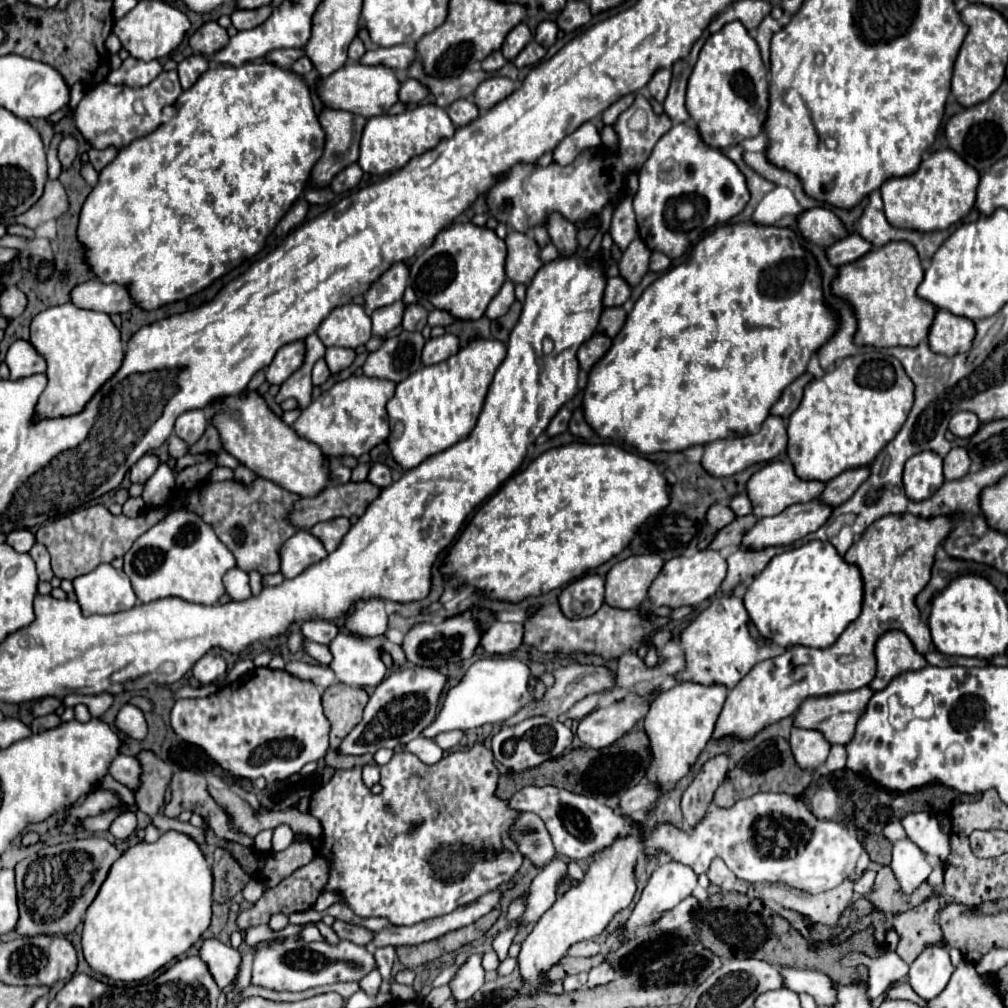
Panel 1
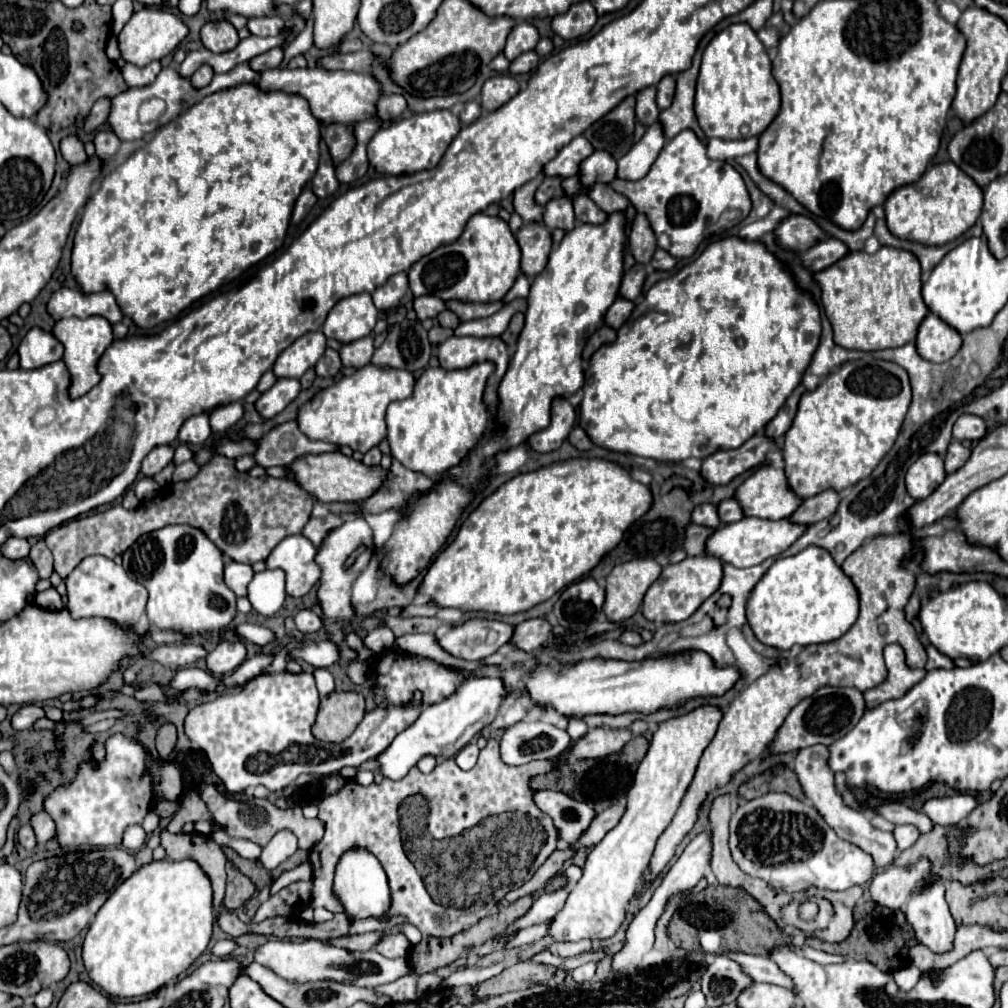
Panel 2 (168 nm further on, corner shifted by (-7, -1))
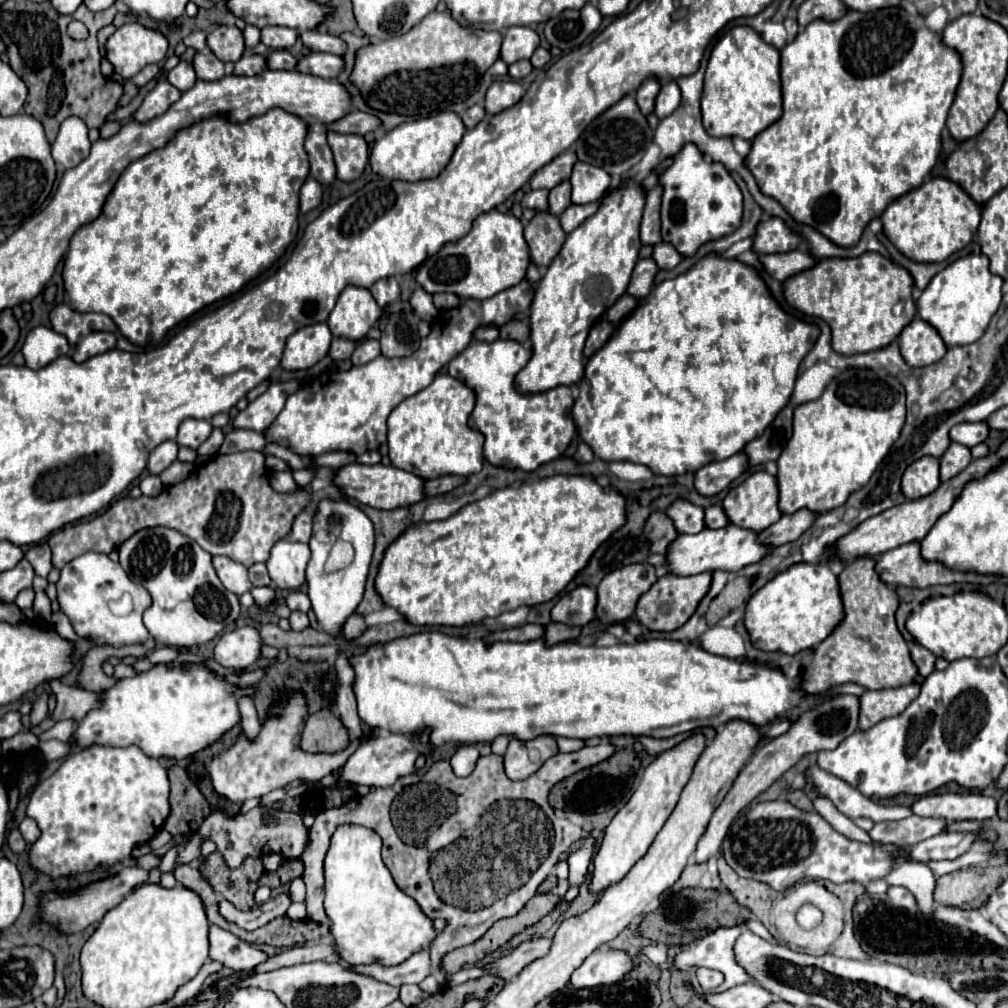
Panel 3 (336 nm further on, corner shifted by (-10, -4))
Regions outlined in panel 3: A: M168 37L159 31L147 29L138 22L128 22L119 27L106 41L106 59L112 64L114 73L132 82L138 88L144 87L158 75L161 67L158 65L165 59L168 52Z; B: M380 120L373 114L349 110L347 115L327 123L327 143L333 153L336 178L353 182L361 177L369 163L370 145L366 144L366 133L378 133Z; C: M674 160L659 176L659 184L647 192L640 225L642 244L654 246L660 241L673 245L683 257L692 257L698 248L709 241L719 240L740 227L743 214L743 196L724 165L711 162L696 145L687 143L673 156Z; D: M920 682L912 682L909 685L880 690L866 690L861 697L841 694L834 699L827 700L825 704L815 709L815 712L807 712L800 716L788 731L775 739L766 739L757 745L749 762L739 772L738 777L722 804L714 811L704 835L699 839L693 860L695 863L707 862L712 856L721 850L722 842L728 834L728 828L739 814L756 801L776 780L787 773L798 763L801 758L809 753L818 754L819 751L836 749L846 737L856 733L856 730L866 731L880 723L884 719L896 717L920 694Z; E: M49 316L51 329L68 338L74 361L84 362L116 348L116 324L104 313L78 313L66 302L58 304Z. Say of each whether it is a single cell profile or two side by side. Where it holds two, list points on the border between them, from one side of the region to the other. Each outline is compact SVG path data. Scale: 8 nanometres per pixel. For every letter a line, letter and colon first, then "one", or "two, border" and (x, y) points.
A: two, border (157, 64), (146, 64), (127, 80)
B: two, border (326, 131), (353, 133), (362, 136)
C: two, border (658, 184), (662, 188), (659, 208), (662, 239)
D: two, border (859, 698), (858, 714), (858, 729)
E: two, border (117, 334), (101, 330), (92, 331), (86, 334), (72, 350)

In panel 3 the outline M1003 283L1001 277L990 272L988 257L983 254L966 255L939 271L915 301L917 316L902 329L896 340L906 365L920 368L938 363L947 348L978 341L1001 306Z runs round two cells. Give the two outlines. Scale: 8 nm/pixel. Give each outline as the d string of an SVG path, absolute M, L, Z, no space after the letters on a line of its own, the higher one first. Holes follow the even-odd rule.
M969 254L950 263L930 280L915 301L916 314L936 329L946 348L968 345L978 341L989 326L992 316L1003 301L1004 280L990 272L988 257Z
M918 316L902 329L896 341L899 342L900 356L913 368L938 363L947 351L936 329Z

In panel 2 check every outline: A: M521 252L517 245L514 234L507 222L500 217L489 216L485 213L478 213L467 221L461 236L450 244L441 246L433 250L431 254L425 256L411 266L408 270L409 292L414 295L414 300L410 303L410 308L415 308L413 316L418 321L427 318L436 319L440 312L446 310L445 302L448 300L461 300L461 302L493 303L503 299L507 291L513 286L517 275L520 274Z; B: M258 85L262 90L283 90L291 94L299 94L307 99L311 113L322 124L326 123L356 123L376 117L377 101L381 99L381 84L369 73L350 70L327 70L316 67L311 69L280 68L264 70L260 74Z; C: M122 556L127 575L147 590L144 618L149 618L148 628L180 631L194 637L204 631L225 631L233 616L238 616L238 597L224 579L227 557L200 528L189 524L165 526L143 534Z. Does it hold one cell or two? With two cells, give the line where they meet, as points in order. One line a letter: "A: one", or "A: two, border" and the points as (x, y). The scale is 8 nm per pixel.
A: two, border (414, 297), (432, 295), (445, 301)
B: one
C: one

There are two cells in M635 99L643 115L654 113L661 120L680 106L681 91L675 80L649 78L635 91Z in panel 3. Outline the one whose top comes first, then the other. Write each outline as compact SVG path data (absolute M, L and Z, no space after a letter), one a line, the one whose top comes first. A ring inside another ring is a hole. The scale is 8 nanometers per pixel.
M649 78L641 83L640 88L635 91L636 103L642 111L643 115L648 116L648 114L654 111L654 102L656 100L657 94L660 91L662 81L658 78Z
M675 80L662 81L660 91L654 102L653 113L659 120L664 119L680 106L680 100L681 91Z

